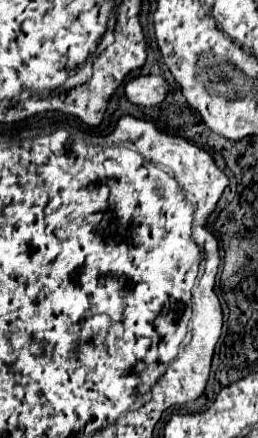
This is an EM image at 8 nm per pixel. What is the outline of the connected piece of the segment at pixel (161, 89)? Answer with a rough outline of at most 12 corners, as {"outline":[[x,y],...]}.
{"outline":[[137,76],[123,86],[137,106],[163,102],[169,86],[161,76]]}

